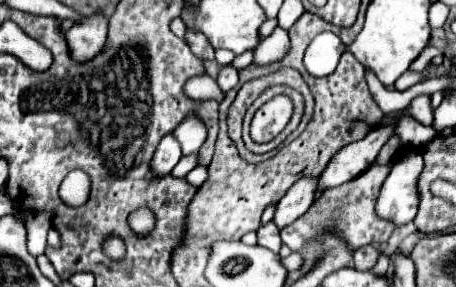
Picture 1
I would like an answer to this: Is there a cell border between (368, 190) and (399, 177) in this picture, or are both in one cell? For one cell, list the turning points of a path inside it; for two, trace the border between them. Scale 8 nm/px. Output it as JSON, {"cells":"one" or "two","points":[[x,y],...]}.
{"cells":"two","points":[[390,165],[390,173],[386,176],[386,181],[380,188],[374,208],[376,215],[390,221],[397,227]]}

